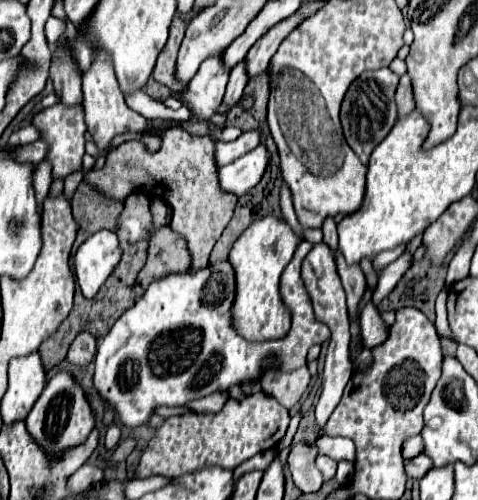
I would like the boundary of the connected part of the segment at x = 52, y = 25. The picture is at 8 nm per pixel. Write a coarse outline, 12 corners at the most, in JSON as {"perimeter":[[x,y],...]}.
{"perimeter":[[47,19],[45,33],[47,41],[53,45],[63,27],[67,27],[67,19]]}

